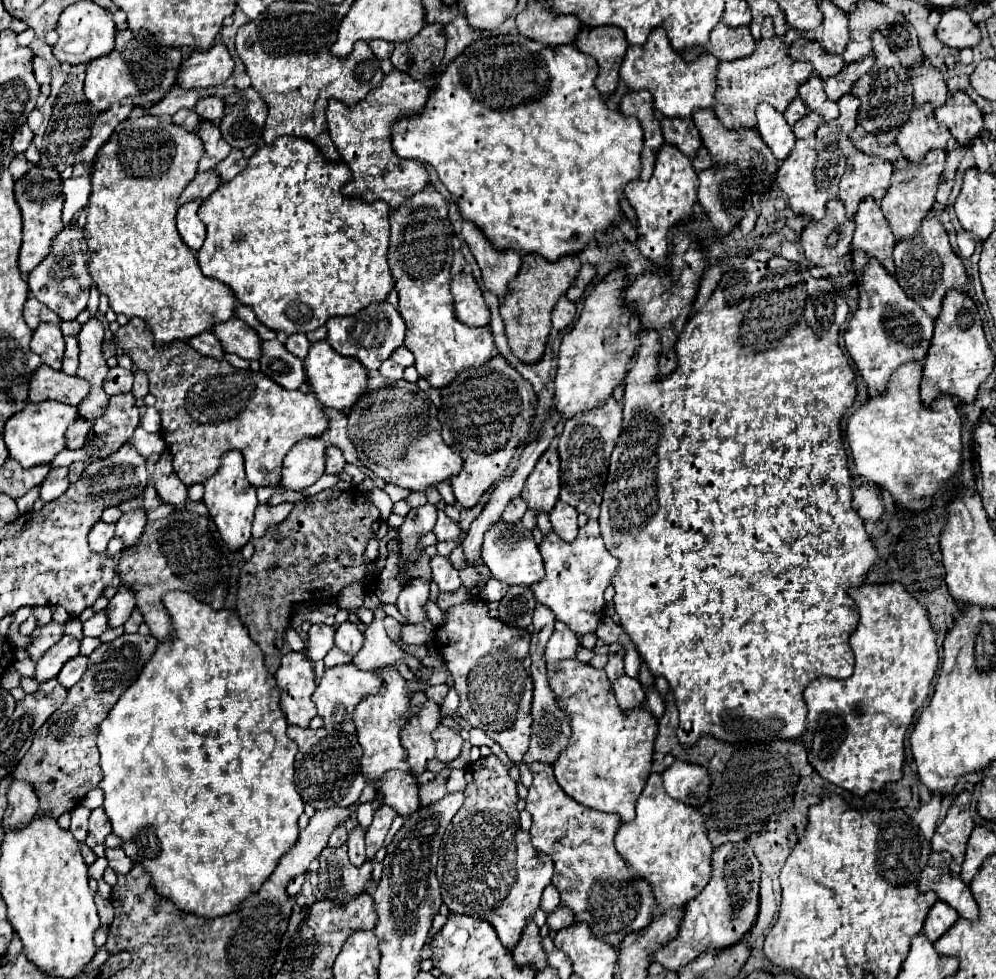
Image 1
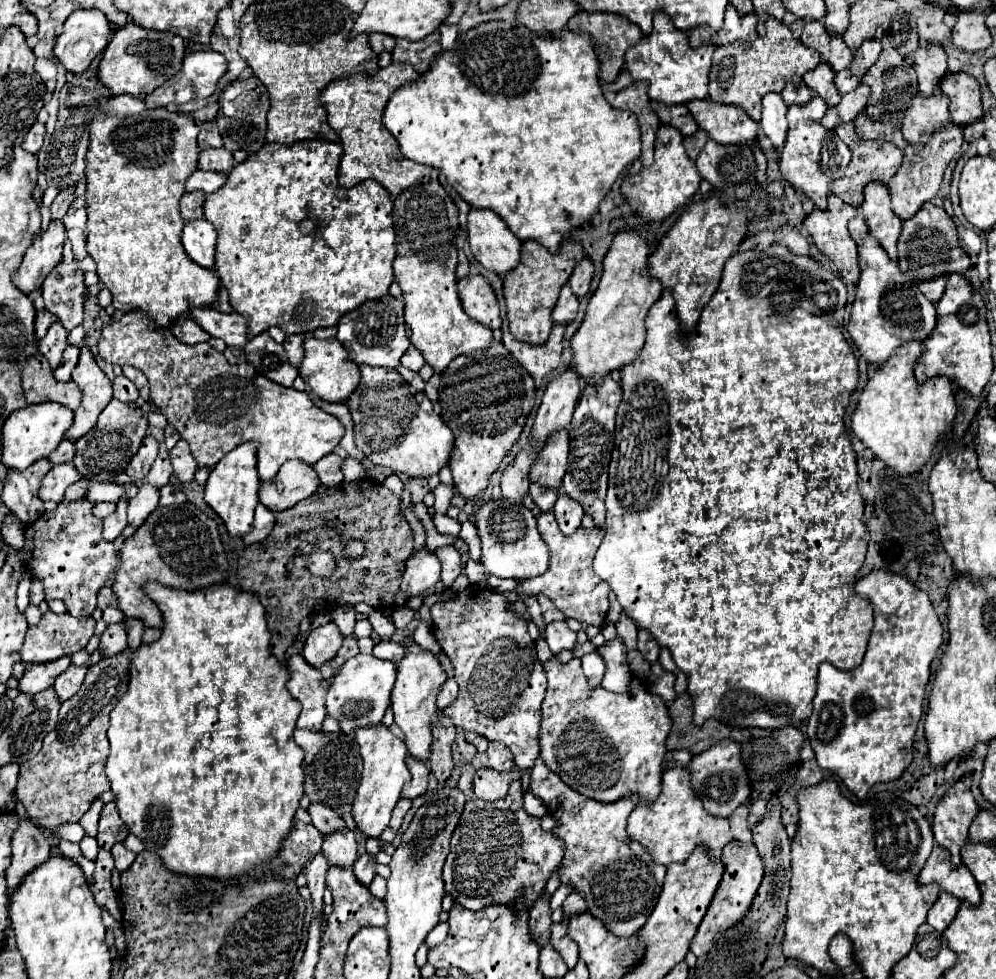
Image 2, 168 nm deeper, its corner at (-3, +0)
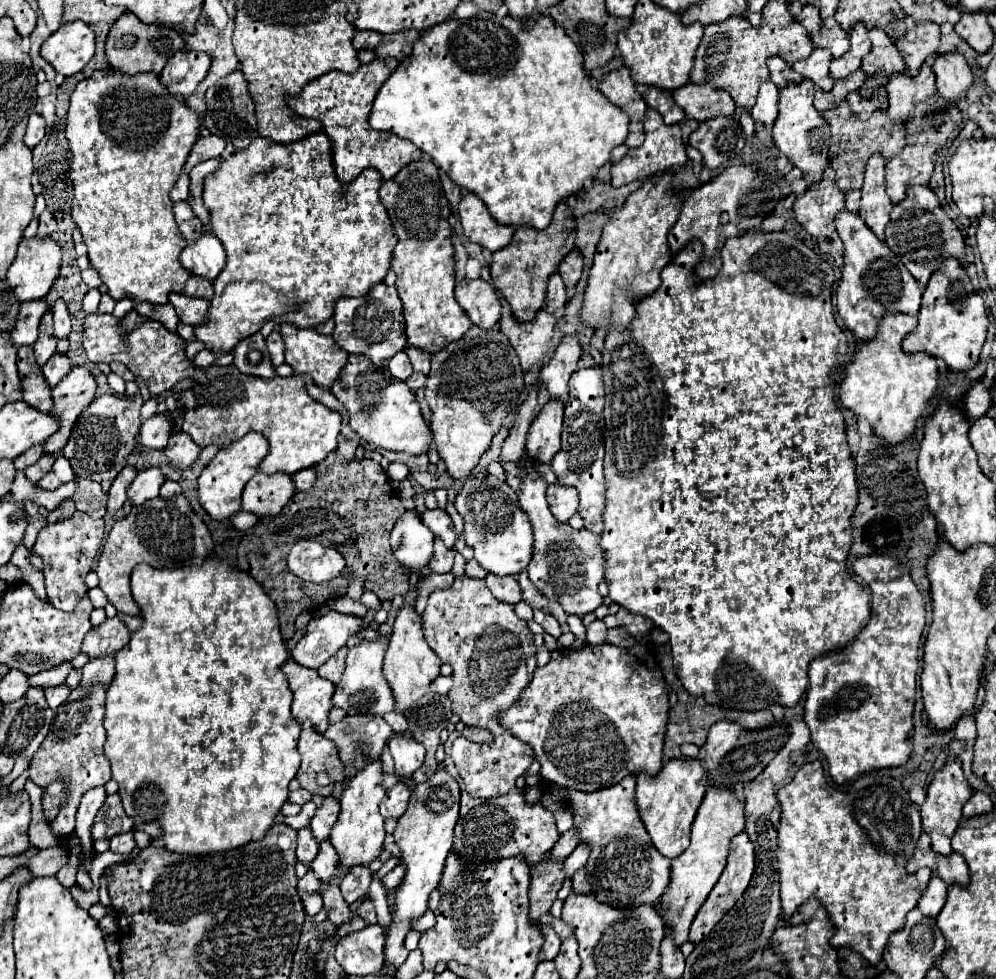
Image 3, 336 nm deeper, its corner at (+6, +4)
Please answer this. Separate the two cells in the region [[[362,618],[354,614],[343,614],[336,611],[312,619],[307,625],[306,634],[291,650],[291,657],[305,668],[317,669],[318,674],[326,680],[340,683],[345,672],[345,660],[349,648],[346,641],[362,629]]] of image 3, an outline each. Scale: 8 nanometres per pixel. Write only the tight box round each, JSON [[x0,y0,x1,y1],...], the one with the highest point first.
[[291,611,362,669],[317,645,349,684]]

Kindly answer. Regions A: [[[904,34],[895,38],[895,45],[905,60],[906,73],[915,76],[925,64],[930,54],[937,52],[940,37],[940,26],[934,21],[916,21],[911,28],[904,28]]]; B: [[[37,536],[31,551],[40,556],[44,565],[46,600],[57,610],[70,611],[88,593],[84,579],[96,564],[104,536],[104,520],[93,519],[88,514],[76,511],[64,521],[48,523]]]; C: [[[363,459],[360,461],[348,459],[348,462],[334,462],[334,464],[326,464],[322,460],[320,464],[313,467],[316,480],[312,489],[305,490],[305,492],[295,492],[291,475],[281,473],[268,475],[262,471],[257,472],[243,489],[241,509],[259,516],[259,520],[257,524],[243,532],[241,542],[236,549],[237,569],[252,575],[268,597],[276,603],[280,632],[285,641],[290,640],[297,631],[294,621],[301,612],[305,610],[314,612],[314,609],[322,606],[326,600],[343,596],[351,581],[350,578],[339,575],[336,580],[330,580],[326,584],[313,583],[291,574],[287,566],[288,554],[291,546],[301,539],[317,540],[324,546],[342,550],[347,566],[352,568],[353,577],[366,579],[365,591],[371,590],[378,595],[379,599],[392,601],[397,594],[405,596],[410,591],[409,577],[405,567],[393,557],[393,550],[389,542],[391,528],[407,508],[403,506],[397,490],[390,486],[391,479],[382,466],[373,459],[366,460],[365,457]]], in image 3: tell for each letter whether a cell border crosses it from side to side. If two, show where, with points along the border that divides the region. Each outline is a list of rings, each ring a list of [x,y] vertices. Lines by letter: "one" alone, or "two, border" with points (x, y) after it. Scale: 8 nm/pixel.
A: one
B: one
C: two, border (295, 492), (278, 513), (259, 517)

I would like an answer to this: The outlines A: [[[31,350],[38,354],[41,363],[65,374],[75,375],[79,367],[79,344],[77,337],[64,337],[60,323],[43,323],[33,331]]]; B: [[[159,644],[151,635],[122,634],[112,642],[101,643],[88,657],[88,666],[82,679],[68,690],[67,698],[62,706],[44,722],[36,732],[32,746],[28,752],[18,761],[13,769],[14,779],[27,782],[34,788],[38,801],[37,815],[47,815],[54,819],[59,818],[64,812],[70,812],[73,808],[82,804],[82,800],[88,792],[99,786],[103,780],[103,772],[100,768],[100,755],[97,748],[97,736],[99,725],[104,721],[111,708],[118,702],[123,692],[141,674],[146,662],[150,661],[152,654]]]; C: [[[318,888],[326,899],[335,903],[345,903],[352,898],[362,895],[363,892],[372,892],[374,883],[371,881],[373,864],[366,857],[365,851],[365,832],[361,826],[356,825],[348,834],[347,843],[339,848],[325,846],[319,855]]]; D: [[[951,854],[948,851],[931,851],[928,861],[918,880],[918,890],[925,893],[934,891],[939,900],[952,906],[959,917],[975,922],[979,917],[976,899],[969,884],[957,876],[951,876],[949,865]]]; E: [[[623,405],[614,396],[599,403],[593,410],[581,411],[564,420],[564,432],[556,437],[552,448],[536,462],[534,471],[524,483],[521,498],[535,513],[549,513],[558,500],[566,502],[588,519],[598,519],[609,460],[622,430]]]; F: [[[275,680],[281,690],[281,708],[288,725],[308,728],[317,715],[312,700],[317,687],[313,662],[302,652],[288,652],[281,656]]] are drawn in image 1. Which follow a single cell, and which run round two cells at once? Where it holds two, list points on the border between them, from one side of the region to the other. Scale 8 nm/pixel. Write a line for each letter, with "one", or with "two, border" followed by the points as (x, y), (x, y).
A: two, border (65, 337), (63, 339), (64, 350), (61, 370)
B: one
C: two, border (347, 843), (347, 856), (354, 865), (362, 865), (367, 859)
D: one
E: two, border (555, 442), (559, 457), (559, 498)
F: one

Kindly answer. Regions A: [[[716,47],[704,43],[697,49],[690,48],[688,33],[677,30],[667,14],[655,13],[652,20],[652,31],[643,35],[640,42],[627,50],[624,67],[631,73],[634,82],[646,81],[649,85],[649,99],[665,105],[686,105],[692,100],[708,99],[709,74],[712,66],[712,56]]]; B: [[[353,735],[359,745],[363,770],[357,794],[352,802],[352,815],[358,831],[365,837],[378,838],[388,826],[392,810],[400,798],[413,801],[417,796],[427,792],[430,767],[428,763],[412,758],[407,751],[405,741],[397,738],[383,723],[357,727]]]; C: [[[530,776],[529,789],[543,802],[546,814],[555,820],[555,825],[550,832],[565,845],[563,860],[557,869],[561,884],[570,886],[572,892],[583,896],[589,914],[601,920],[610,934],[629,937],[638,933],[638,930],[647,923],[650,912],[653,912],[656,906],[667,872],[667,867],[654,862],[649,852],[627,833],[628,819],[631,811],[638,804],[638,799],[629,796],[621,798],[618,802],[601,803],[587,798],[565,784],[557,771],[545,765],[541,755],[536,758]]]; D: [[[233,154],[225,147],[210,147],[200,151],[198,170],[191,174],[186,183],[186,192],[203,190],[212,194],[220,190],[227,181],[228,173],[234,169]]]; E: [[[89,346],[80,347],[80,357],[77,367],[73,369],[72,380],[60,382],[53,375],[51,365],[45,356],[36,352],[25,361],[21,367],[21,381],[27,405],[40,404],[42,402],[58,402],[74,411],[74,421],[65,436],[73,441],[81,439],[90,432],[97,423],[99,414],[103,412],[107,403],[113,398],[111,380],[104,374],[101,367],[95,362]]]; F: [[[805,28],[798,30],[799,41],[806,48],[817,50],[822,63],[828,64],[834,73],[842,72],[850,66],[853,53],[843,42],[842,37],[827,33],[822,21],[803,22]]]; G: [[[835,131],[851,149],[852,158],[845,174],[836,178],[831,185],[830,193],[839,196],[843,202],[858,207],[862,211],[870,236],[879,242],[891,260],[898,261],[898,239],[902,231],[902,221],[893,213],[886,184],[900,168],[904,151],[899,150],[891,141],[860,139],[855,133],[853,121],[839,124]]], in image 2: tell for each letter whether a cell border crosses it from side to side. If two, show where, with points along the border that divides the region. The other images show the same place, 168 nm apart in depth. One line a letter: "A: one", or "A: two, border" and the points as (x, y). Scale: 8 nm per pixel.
A: one
B: two, border (408, 754), (405, 763), (409, 773), (409, 780), (401, 788), (400, 797)
C: one
D: two, border (198, 169), (211, 169), (227, 173)
E: two, border (71, 381), (81, 393), (80, 403), (73, 410)
F: one
G: two, border (885, 184), (878, 180), (871, 181), (863, 189), (863, 198), (859, 207)

